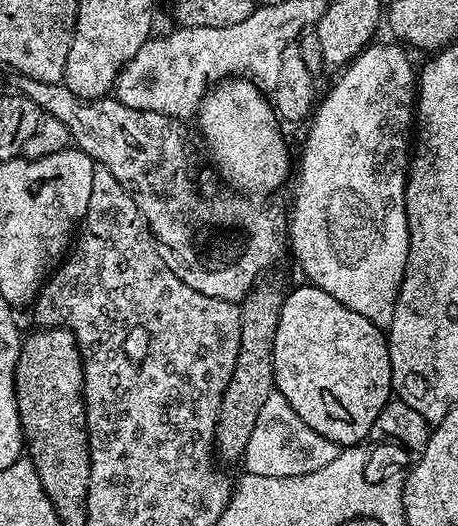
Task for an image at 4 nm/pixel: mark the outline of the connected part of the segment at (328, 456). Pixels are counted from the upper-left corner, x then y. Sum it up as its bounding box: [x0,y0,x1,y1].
[242,390,340,478]

